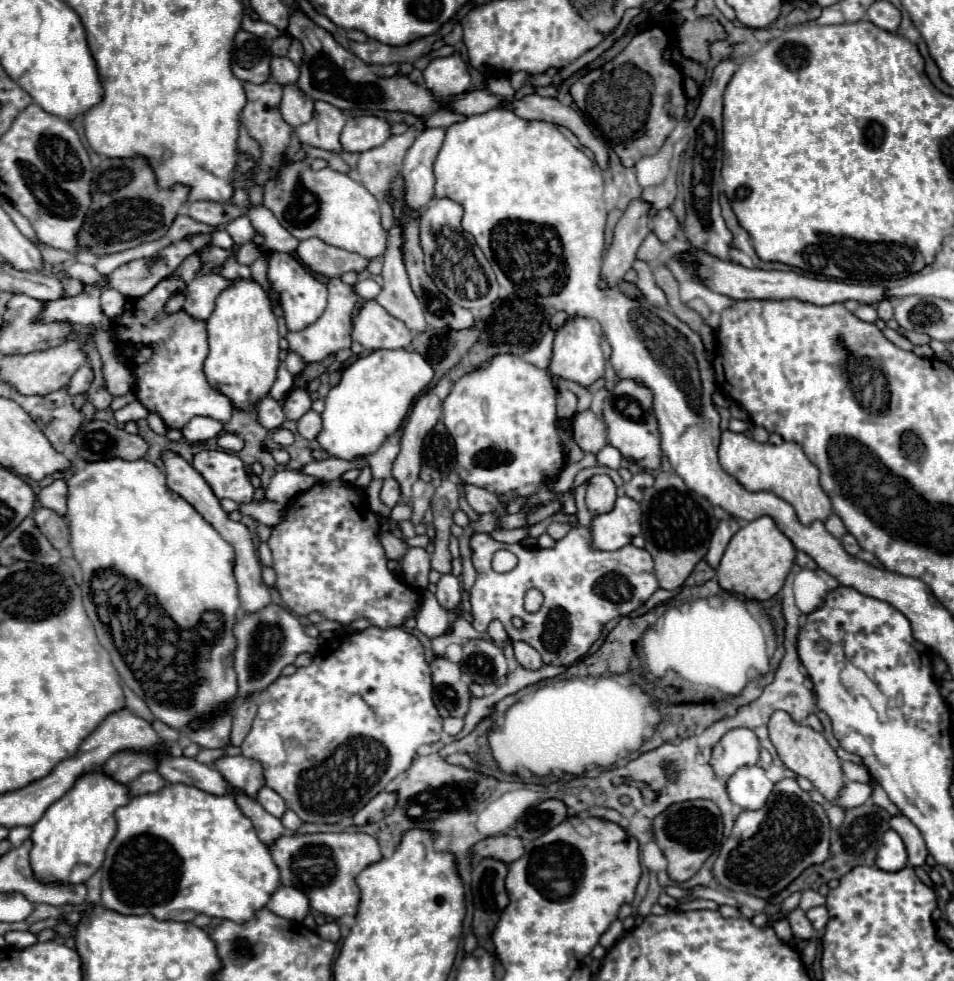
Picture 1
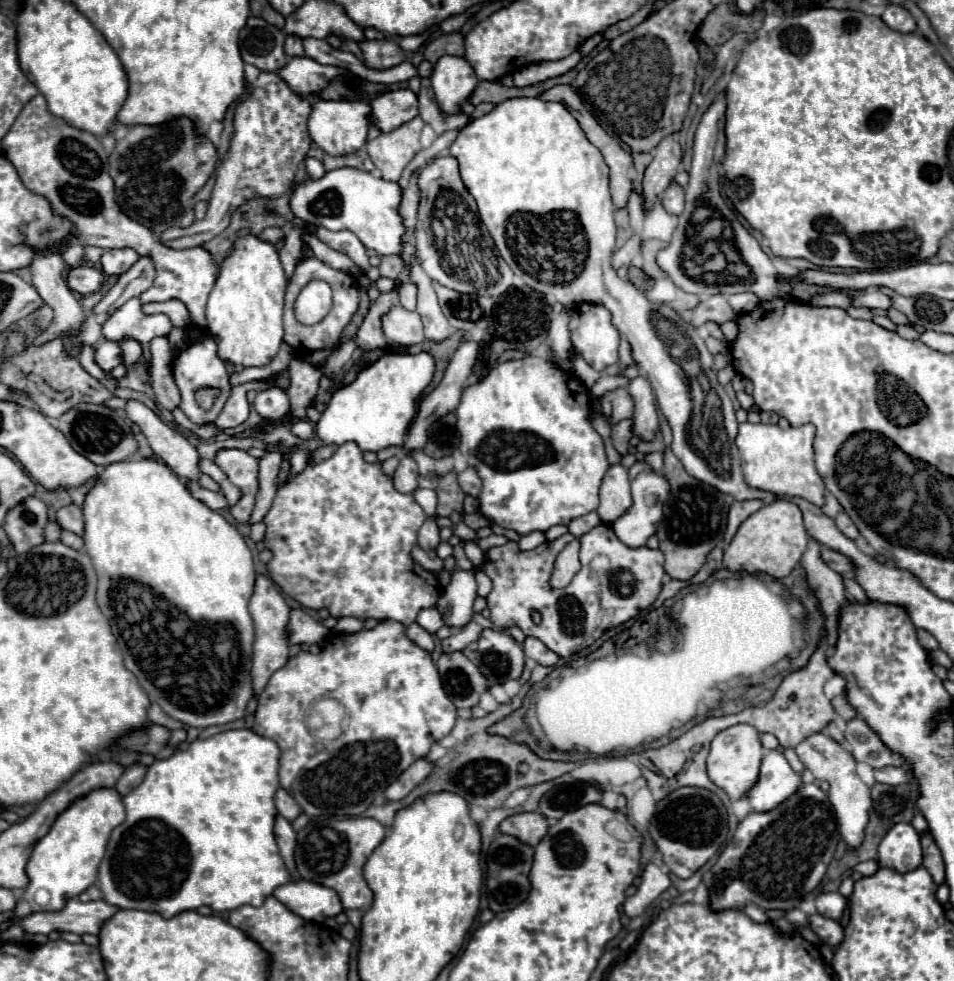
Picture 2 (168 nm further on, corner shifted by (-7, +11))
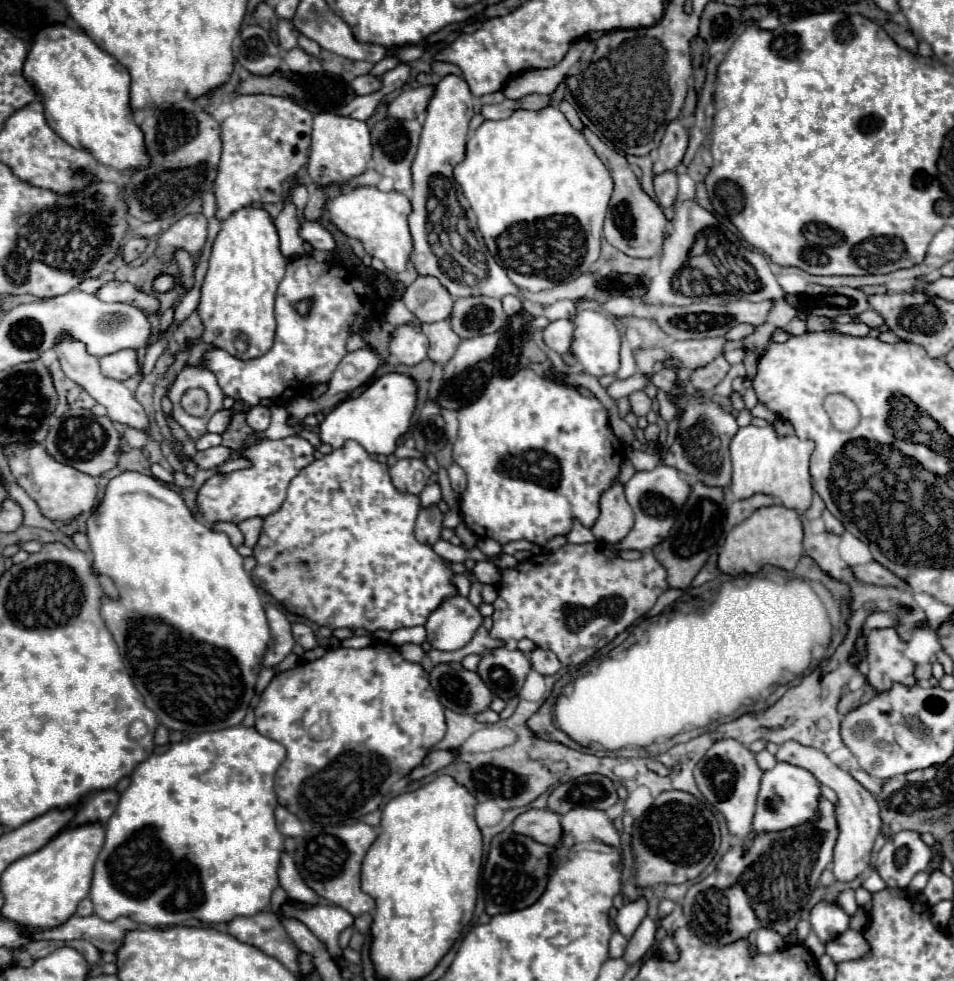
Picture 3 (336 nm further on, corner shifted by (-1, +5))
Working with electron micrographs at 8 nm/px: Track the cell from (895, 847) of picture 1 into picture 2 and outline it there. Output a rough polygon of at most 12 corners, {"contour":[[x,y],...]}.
{"contour":[[897,823],[879,843],[879,865],[909,873],[923,863],[921,835]]}

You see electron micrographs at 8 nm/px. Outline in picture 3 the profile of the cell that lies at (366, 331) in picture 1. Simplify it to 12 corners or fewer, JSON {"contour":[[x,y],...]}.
{"contour":[[397,325],[389,353],[415,365],[427,357],[427,337],[413,325]]}

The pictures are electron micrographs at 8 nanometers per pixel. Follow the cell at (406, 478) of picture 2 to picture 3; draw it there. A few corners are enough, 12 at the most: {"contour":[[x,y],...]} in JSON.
{"contour":[[399,459],[389,473],[397,491],[419,495],[431,477],[421,459]]}

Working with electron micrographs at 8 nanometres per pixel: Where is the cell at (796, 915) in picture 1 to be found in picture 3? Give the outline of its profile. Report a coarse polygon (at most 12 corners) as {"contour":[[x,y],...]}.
{"contour":[[847,929],[827,941],[833,961],[859,959],[869,951],[861,933]]}

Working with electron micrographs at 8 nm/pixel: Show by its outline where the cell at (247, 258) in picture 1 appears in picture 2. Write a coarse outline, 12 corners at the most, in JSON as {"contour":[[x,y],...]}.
{"contour":[[269,227],[259,237],[277,243],[285,237],[281,227]]}

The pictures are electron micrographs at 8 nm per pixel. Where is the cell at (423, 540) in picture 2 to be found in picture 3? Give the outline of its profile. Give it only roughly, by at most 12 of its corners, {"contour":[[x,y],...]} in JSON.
{"contour":[[437,505],[421,509],[417,541],[435,545],[443,515]]}

